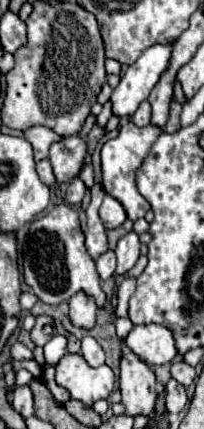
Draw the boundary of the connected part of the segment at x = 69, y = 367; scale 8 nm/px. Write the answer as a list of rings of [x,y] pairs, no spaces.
[[[67,353],[55,365],[55,383],[65,387],[71,399],[91,407],[99,399],[107,399],[113,393],[115,375],[109,365],[91,367],[81,355]]]

